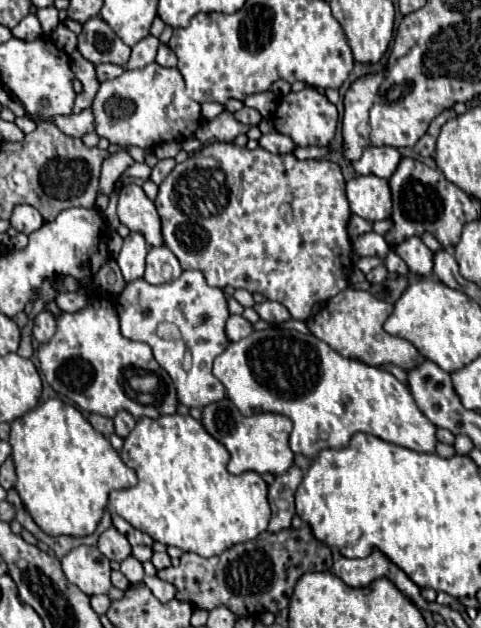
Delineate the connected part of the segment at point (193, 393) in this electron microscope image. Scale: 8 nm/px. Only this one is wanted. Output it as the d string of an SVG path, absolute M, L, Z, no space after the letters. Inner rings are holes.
M183 270L177 280L159 286L149 284L143 278L129 282L117 298L117 312L121 334L151 346L159 366L173 378L181 404L189 408L205 408L207 404L225 398L225 388L211 374L211 364L215 356L229 346L229 340L225 338L225 318L229 316L227 302L223 290L209 286L199 270ZM161 322L173 322L181 332L181 338L171 340L167 332L161 332Z

